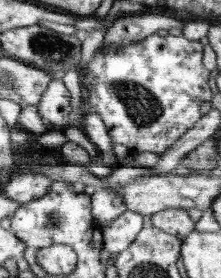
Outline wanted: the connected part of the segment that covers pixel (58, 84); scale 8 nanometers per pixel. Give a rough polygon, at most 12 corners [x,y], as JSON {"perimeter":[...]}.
{"perimeter":[[49,81],[37,107],[48,130],[69,127],[71,92]]}

